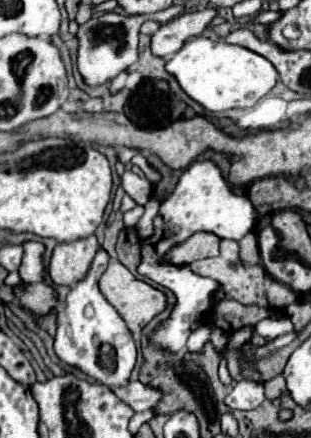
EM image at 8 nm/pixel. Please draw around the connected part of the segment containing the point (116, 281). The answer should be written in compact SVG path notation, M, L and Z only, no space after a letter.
M112 259L112 261L108 263L108 267L106 267L106 271L102 273L98 285L100 285L100 291L102 291L102 295L106 297L106 301L108 301L108 303L120 313L120 317L126 321L126 325L128 325L128 329L132 331L132 335L134 335L136 341L140 341L142 327L144 327L146 323L150 323L158 313L162 313L164 307L166 307L166 297L164 297L164 293L160 293L158 289L150 287L150 285L144 283L144 281L134 279L134 275L132 275L120 261L116 261L116 259Z

